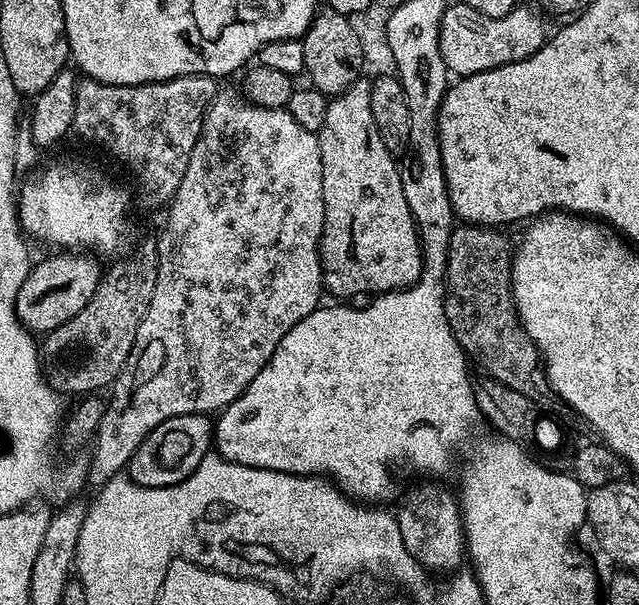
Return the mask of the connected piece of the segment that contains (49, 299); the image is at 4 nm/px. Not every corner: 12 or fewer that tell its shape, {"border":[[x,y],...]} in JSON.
{"border":[[92,254],[30,266],[17,318],[48,333],[95,297]]}

